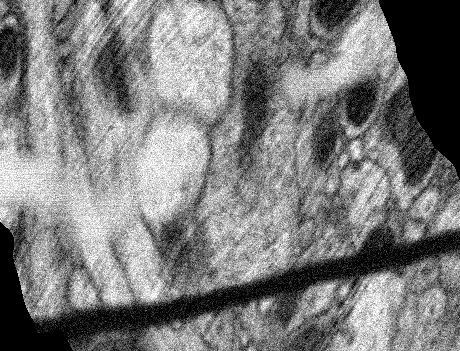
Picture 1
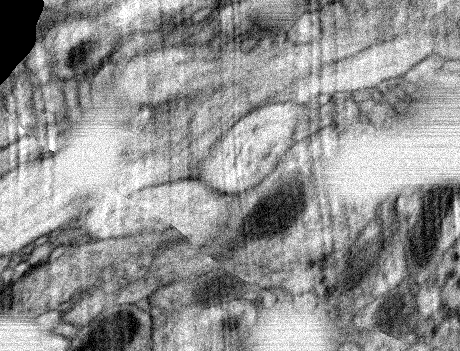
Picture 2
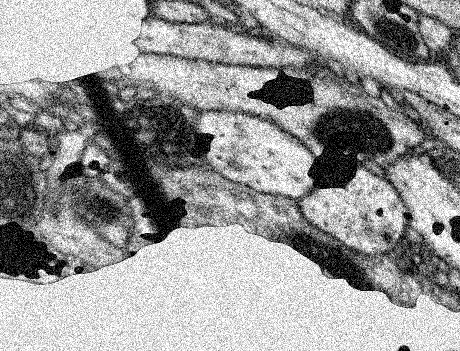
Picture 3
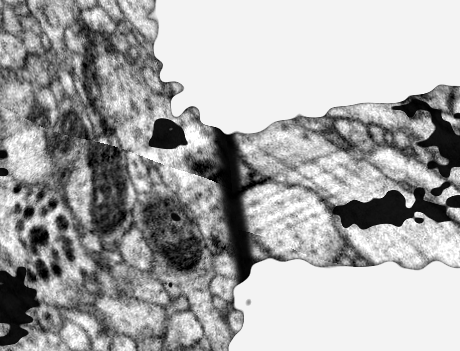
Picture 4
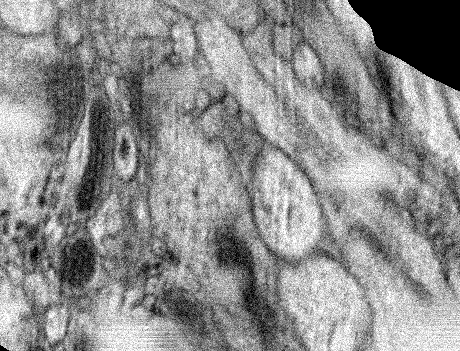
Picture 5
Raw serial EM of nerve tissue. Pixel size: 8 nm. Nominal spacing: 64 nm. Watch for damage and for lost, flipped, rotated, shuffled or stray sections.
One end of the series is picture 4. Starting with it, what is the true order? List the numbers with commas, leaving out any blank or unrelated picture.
4, 2, 5, 1, 3

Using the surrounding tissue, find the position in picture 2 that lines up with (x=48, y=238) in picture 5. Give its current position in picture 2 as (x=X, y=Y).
(x=429, y=310)

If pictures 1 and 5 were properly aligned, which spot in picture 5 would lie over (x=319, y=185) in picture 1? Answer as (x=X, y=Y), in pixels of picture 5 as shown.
(x=165, y=275)

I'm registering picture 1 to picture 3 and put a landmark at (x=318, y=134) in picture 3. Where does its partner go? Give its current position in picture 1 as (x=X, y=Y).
(x=130, y=114)

